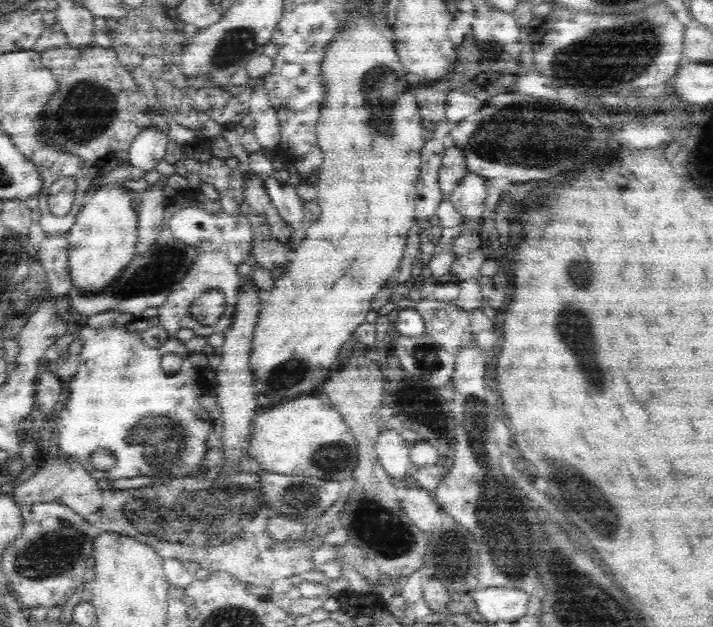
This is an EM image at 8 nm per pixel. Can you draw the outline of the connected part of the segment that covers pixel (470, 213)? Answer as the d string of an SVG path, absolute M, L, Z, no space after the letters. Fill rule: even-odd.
M468 171L462 180L450 192L450 202L460 213L460 224L471 222L480 231L483 223L482 213L486 196L486 182L484 177Z

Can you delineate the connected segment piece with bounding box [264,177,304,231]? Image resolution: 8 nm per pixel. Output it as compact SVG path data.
M268 177L264 181L264 187L266 187L266 193L268 193L270 201L276 207L282 220L292 230L302 230L304 207L295 189L296 186L289 183L283 184L274 177Z

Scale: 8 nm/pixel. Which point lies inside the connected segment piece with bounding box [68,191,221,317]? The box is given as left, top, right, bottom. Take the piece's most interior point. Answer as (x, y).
(146, 281)

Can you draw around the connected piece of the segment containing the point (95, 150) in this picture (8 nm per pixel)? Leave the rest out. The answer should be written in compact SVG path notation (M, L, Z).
M86 46L86 48L48 48L41 53L42 66L52 70L58 90L48 100L45 115L41 122L41 136L43 140L49 140L56 149L64 149L64 152L80 157L82 169L87 174L96 176L98 172L112 159L125 156L128 153L132 141L142 130L154 126L148 112L152 109L146 96L131 76L131 72L124 67L118 59L118 54L112 48L100 48L100 46Z

